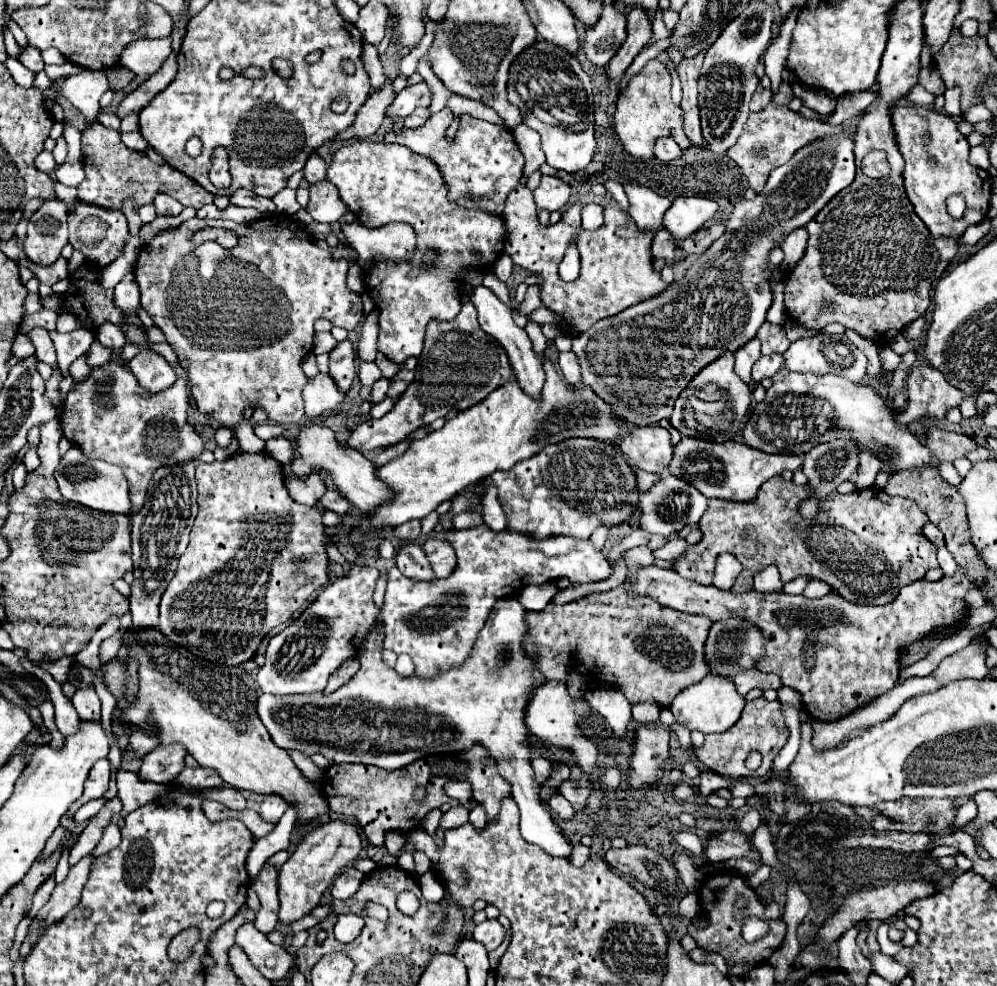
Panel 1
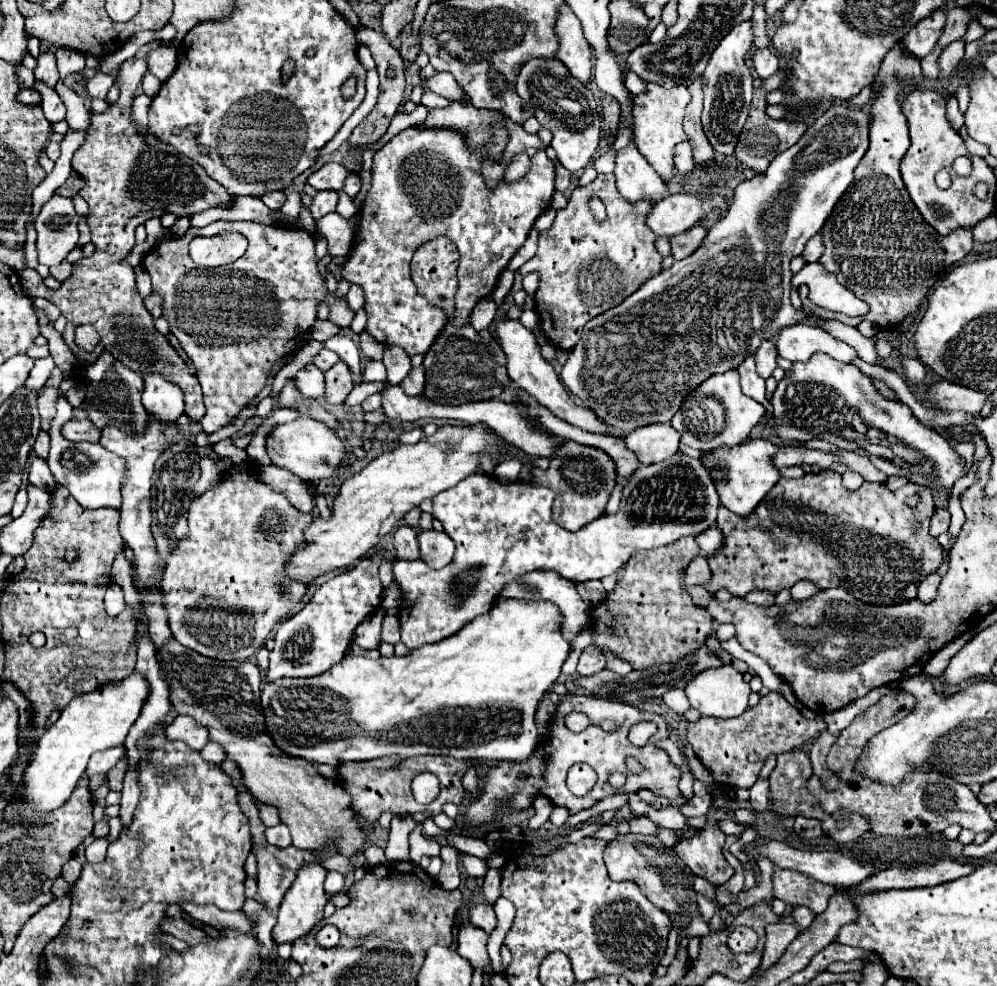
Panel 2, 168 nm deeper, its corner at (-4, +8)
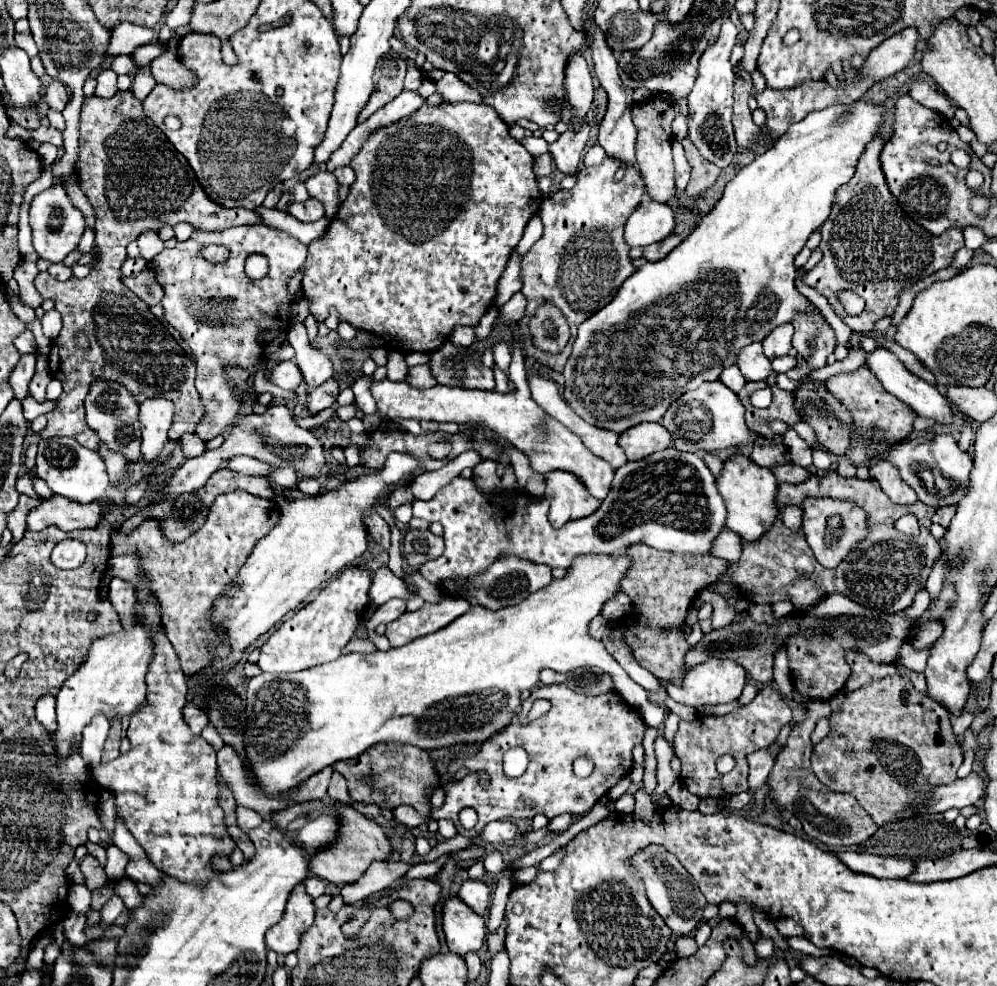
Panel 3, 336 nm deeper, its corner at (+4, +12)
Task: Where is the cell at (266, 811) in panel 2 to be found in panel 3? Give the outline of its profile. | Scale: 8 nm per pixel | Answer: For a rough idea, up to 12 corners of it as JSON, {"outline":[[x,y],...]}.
{"outline":[[238,806],[238,828],[248,832],[264,818],[250,808]]}

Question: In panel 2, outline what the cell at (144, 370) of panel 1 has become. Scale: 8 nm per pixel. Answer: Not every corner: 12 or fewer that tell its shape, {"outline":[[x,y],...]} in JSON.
{"outline":[[144,374],[144,408],[162,422],[184,412],[178,384]]}

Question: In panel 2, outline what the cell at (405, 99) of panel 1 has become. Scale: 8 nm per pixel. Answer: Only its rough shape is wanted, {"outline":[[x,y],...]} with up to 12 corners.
{"outline":[[448,72],[430,76],[422,90],[460,100],[464,92]]}

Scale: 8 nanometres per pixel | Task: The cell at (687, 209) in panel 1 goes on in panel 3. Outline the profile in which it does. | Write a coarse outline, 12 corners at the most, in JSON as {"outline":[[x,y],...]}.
{"outline":[[644,198],[624,226],[630,246],[648,246],[674,230],[668,204]]}

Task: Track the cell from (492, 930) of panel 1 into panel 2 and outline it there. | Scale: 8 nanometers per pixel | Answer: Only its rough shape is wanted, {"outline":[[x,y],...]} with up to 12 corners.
{"outline":[[490,904],[470,908],[470,922],[492,934],[496,914]]}

